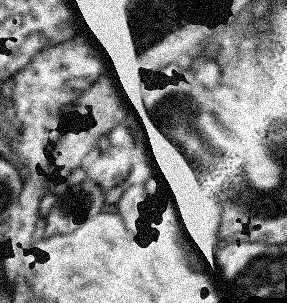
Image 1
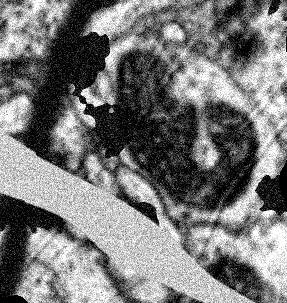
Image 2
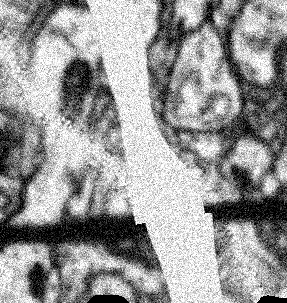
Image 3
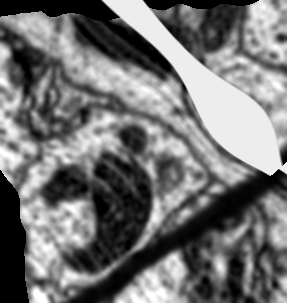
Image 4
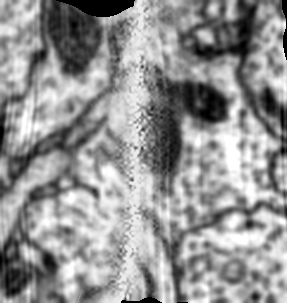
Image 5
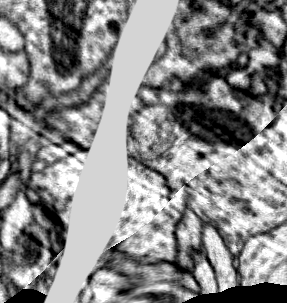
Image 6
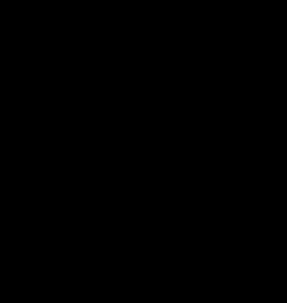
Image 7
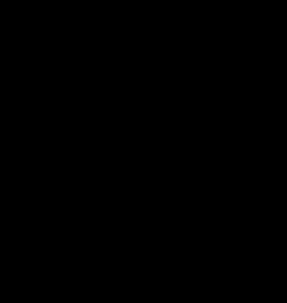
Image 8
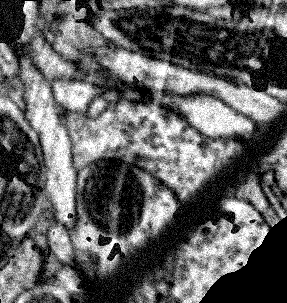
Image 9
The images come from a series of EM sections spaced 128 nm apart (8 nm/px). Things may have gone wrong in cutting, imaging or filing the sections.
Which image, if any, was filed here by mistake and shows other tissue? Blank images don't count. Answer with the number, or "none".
3

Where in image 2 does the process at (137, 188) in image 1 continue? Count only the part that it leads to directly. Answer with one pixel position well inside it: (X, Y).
(101, 178)

